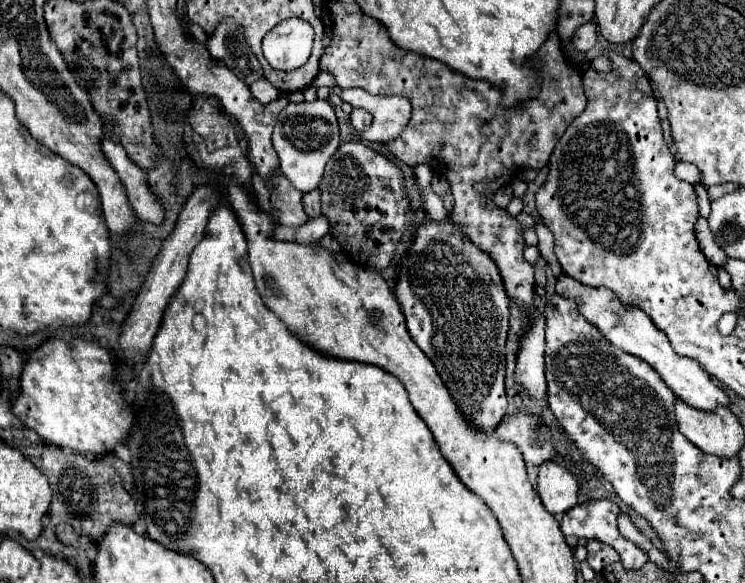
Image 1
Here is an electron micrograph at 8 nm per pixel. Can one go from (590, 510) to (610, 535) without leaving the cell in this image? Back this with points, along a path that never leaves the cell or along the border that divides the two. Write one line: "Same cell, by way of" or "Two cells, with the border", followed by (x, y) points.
Same cell, by way of (599, 523)

